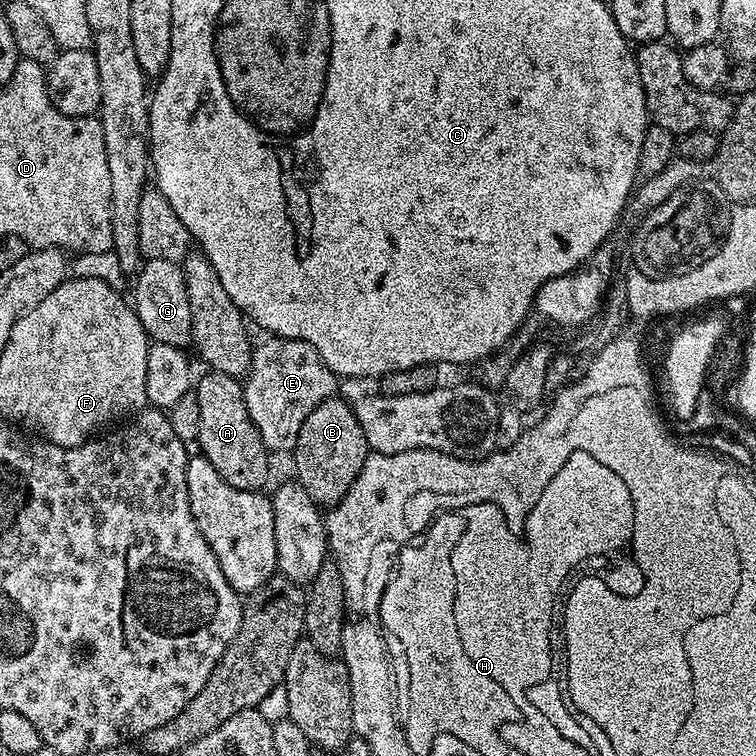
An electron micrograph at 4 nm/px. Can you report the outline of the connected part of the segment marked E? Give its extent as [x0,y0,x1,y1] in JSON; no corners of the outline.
[243,336,340,453]

